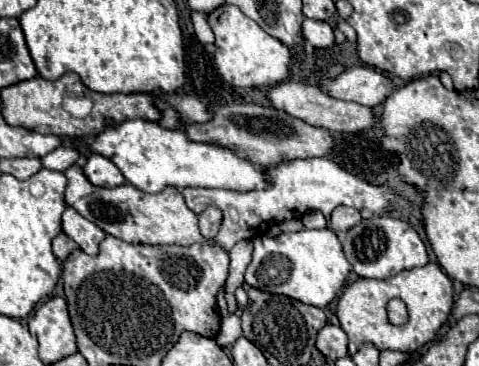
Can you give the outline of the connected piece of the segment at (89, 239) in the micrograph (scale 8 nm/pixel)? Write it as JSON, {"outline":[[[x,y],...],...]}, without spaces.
{"outline":[[[66,207],[62,215],[62,231],[72,241],[76,241],[78,247],[88,255],[96,255],[100,241],[106,237],[106,233],[100,227],[78,215],[72,207]]]}

